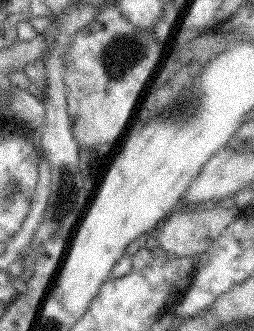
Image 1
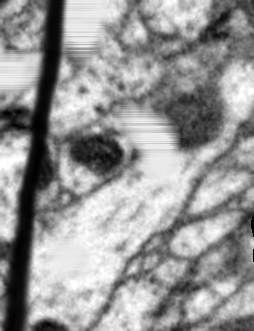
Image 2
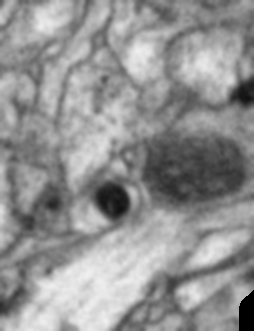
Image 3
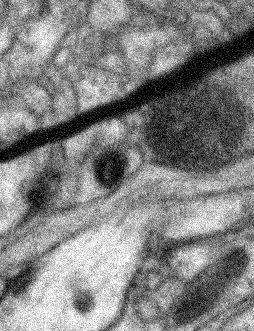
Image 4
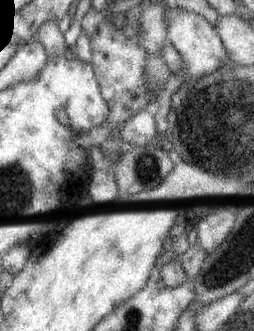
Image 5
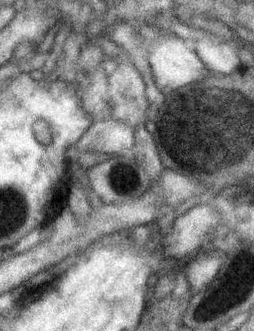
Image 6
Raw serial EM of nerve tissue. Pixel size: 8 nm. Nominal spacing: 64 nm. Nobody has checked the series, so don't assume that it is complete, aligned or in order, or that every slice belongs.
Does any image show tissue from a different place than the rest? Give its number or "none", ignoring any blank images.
none

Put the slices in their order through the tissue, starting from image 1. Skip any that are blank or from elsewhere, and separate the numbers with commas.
1, 2, 3, 4, 5, 6

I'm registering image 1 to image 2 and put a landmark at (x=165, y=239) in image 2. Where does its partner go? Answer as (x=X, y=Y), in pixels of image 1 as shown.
(x=152, y=236)

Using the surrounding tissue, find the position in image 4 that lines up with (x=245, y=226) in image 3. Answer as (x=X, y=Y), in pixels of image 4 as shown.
(x=250, y=187)

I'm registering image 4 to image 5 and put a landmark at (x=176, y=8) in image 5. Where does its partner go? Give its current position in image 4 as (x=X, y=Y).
(x=163, y=63)

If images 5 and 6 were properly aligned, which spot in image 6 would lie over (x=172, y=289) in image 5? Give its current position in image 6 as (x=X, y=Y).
(x=163, y=326)

